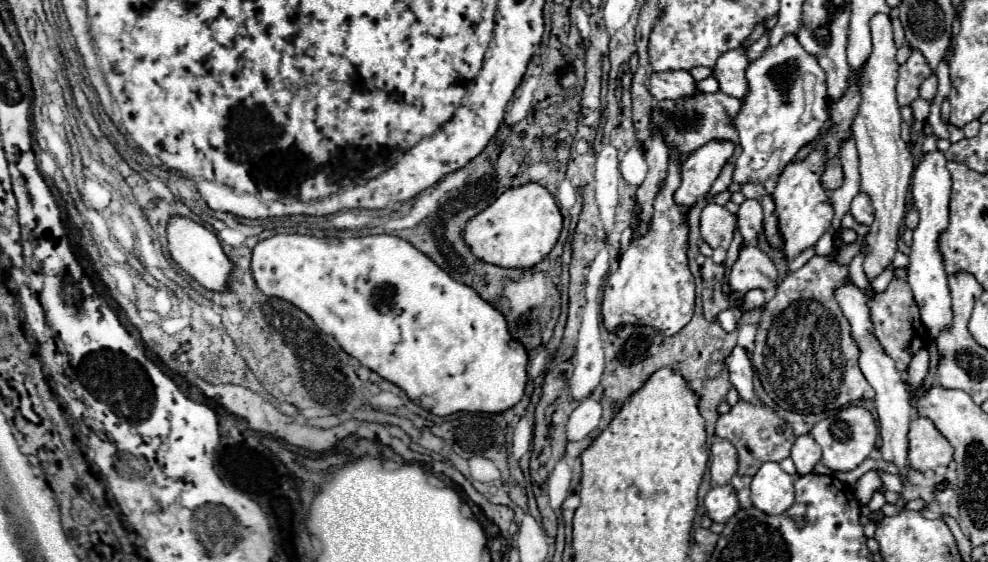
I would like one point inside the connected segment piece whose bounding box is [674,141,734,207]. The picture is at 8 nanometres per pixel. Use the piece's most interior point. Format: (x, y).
(698, 172)

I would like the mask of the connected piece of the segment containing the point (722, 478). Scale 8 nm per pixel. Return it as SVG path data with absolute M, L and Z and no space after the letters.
M718 439L710 447L710 483L726 485L738 471L736 447L724 439Z

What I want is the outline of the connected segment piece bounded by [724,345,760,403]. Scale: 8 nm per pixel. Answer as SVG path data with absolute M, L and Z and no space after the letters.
M736 345L730 355L724 359L724 365L730 371L730 381L736 387L736 391L740 393L740 397L748 403L760 403L760 399L754 393L752 387L752 377L754 377L754 367L752 361L746 353L746 349L742 349L740 345Z

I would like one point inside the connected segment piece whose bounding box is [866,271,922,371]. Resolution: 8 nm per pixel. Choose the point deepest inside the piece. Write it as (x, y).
(894, 313)

